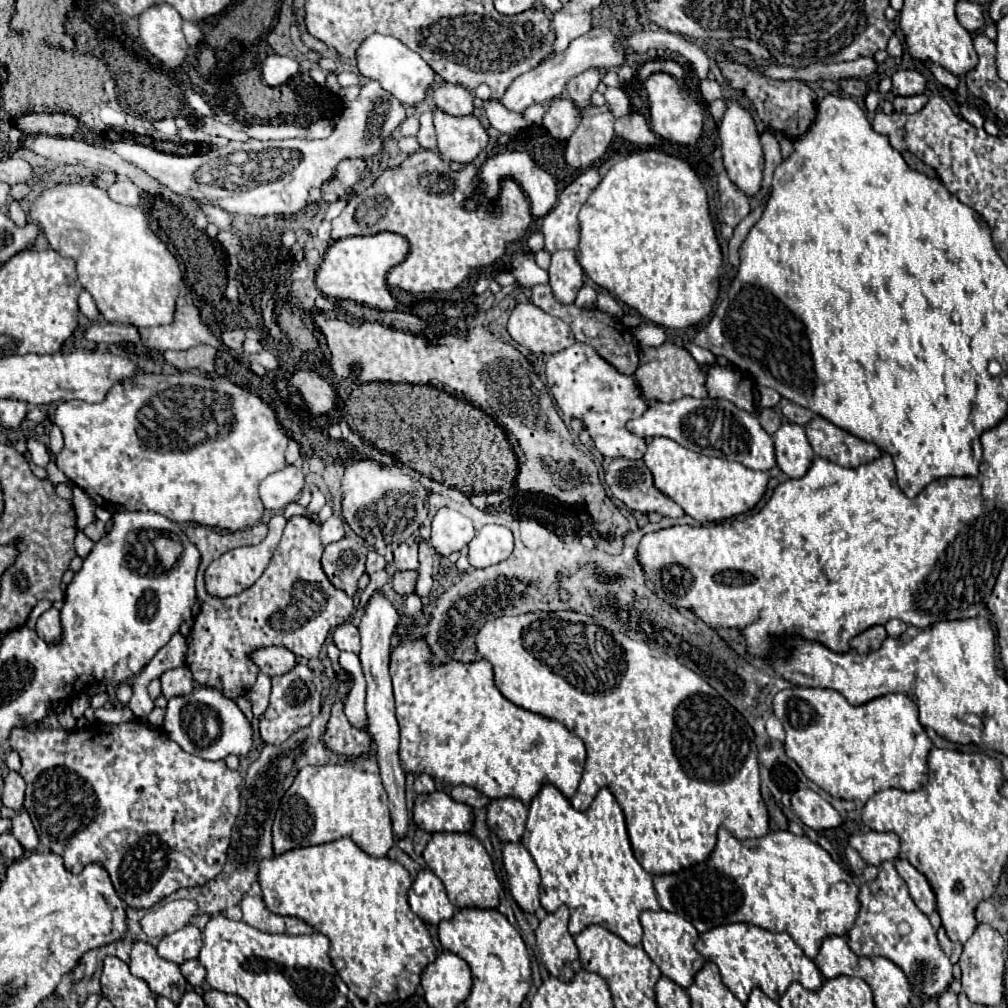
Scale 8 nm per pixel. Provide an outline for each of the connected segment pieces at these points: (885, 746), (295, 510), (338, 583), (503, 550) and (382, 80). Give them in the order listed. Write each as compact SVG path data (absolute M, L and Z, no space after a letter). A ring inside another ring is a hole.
M788 687L776 693L772 701L774 715L782 721L786 731L784 749L790 759L798 763L804 775L814 781L820 789L840 799L868 801L874 793L898 787L904 791L916 791L928 781L928 771L924 773L924 761L932 747L924 727L918 721L918 707L904 693L890 693L872 699L864 705L850 705L834 689L810 689L810 687Z
M292 502L285 507L283 516L287 520L289 520L291 517L297 516L297 515L303 515L306 517L310 517L310 519L314 519L314 521L316 521L316 523L320 523L320 521L318 521L318 515L316 515L316 513L308 512L304 507L302 507L301 505L299 505L296 502Z
M344 537L336 543L324 547L322 569L334 587L346 591L348 595L356 593L356 583L364 575L366 551L356 541Z
M486 525L470 541L470 565L490 567L510 557L512 553L512 531L502 525Z
M378 33L366 37L366 41L362 41L362 45L356 49L356 67L364 79L378 81L386 91L390 91L404 105L416 105L424 101L424 95L434 81L434 71L418 53L410 51L398 39L378 35Z

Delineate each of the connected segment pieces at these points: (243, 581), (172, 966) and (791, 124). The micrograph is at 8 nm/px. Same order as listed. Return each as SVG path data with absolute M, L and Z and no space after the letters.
M274 515L268 523L268 535L262 543L258 545L250 545L250 547L238 547L238 549L232 549L228 553L224 553L220 559L212 561L210 567L206 569L206 591L212 595L212 597L220 597L220 599L226 599L226 597L234 597L238 593L242 593L244 589L248 589L250 585L254 585L256 579L260 579L260 575L264 573L264 569L268 567L276 547L278 547L278 541L282 537L282 531L284 531L284 525L286 525L286 519L282 515Z
M136 941L130 953L130 973L144 979L154 995L168 997L178 1005L186 991L186 979L176 963L158 957L156 947L146 941Z
M718 55L716 61L720 63L722 75L726 79L730 79L730 87L742 89L752 99L752 103L758 111L758 117L766 125L772 125L776 131L782 131L792 141L796 137L800 137L810 127L810 123L814 121L814 117L816 117L816 95L806 83L802 83L802 81L774 81L774 79L762 77L756 71L748 69L746 65L726 59L724 55Z

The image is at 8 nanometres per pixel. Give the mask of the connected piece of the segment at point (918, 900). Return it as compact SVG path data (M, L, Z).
M898 859L896 869L898 869L900 877L906 881L916 907L926 915L936 911L936 897L934 897L934 889L930 885L930 881L918 869L914 869L906 859Z

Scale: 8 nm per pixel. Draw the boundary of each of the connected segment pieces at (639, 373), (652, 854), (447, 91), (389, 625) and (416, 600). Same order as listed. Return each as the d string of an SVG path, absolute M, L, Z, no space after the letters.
M664 343L660 347L644 347L640 349L640 365L634 373L636 385L646 401L676 401L682 397L696 397L704 399L706 397L706 387L704 387L704 373L700 365L692 359L692 355L674 343Z
M574 611L498 617L478 631L476 647L492 663L496 687L508 701L560 721L584 741L584 775L570 803L574 809L586 811L598 789L608 787L624 811L634 857L644 871L676 873L704 861L716 845L718 827L726 827L736 839L768 833L752 727L716 689L674 657L624 633L608 631L590 615Z
M442 81L440 85L436 85L432 89L432 101L444 113L450 113L456 117L470 115L474 111L472 91L462 87L462 85L454 85L450 81Z
M372 591L368 605L364 607L364 615L360 621L360 637L362 637L362 651L360 651L360 661L362 661L362 671L368 683L366 691L366 713L368 713L368 727L374 735L374 741L378 745L378 765L380 765L380 775L382 783L388 791L390 799L390 813L392 813L392 827L394 827L394 837L402 839L408 833L408 811L406 811L406 799L404 799L404 769L400 763L398 755L398 745L400 745L400 735L398 735L398 721L394 713L394 695L392 695L392 683L390 683L390 673L388 673L388 663L390 663L390 639L394 635L394 629L398 625L398 611L394 609L392 601L380 591Z
M410 593L406 597L406 603L404 603L404 611L400 611L402 615L408 615L408 617L414 617L414 615L420 615L422 613L422 599L416 595L416 593Z

